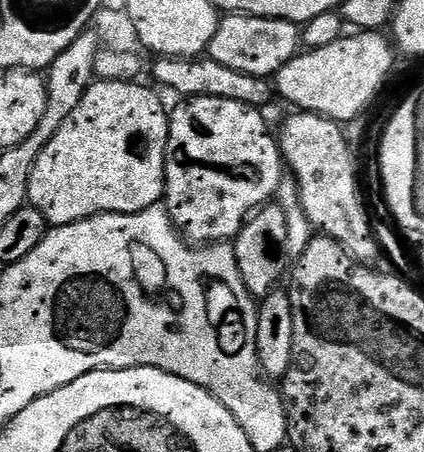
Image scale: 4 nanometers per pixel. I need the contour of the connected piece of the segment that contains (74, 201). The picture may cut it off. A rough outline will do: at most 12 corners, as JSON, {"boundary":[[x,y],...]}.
{"boundary":[[95,79],[28,182],[47,225],[163,199],[153,87]]}

